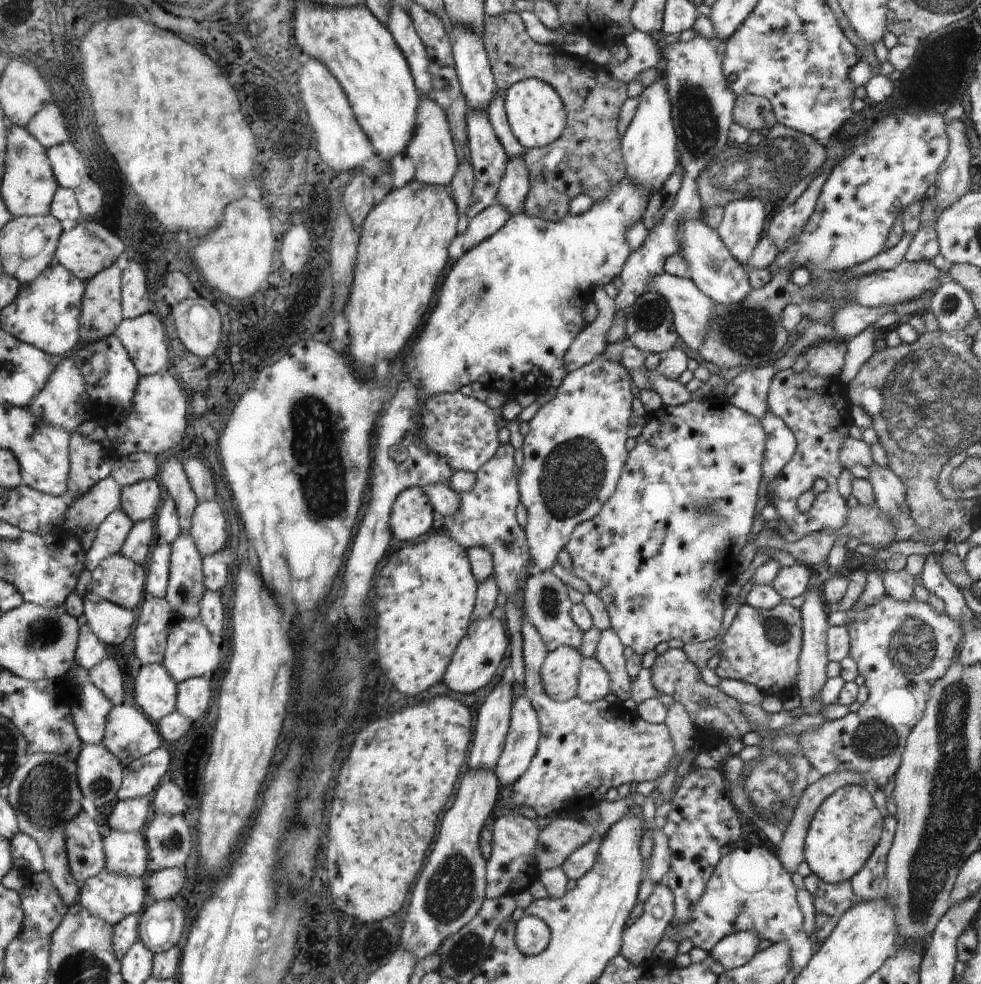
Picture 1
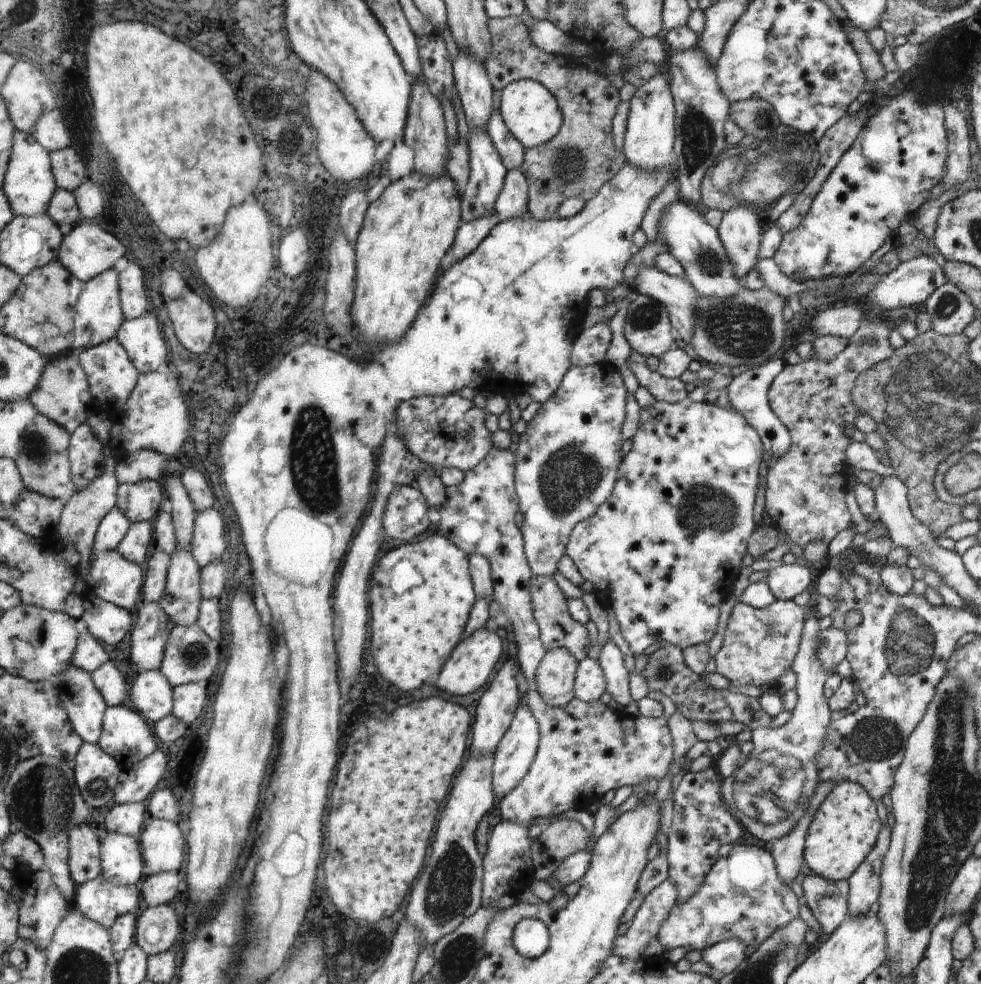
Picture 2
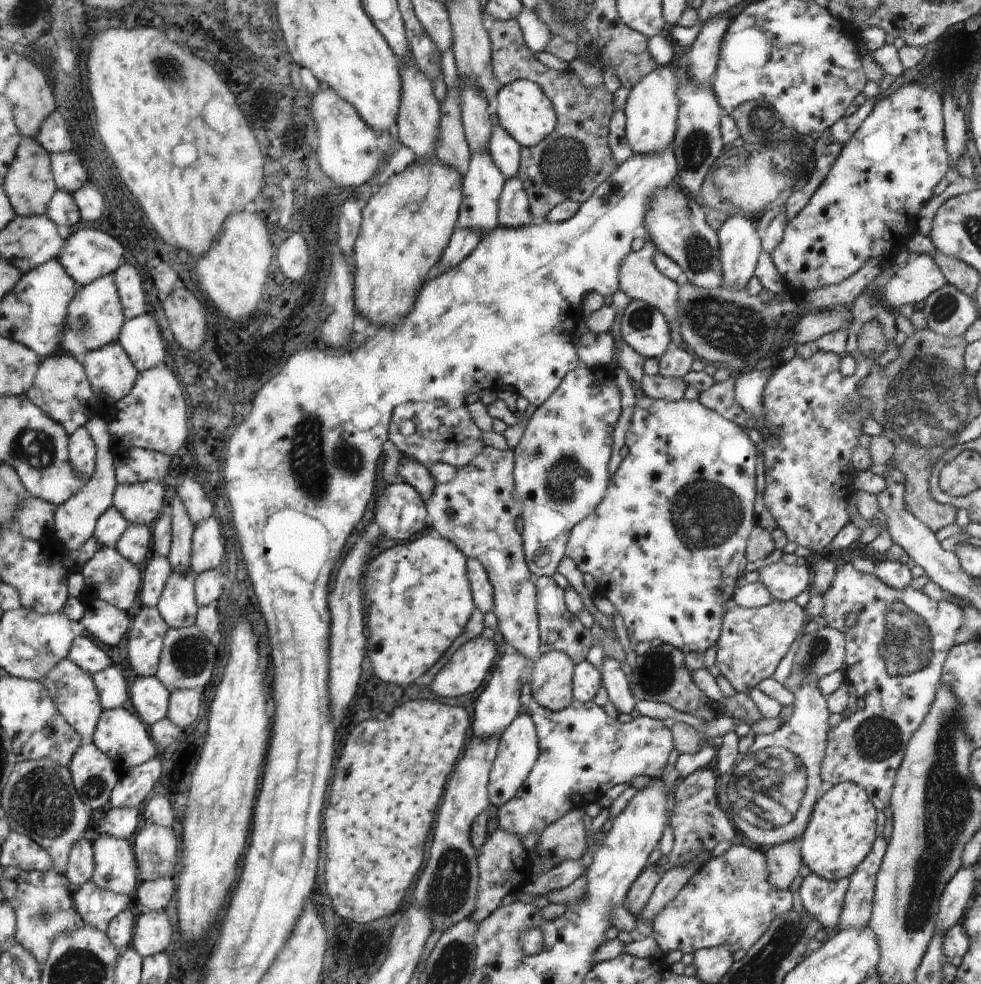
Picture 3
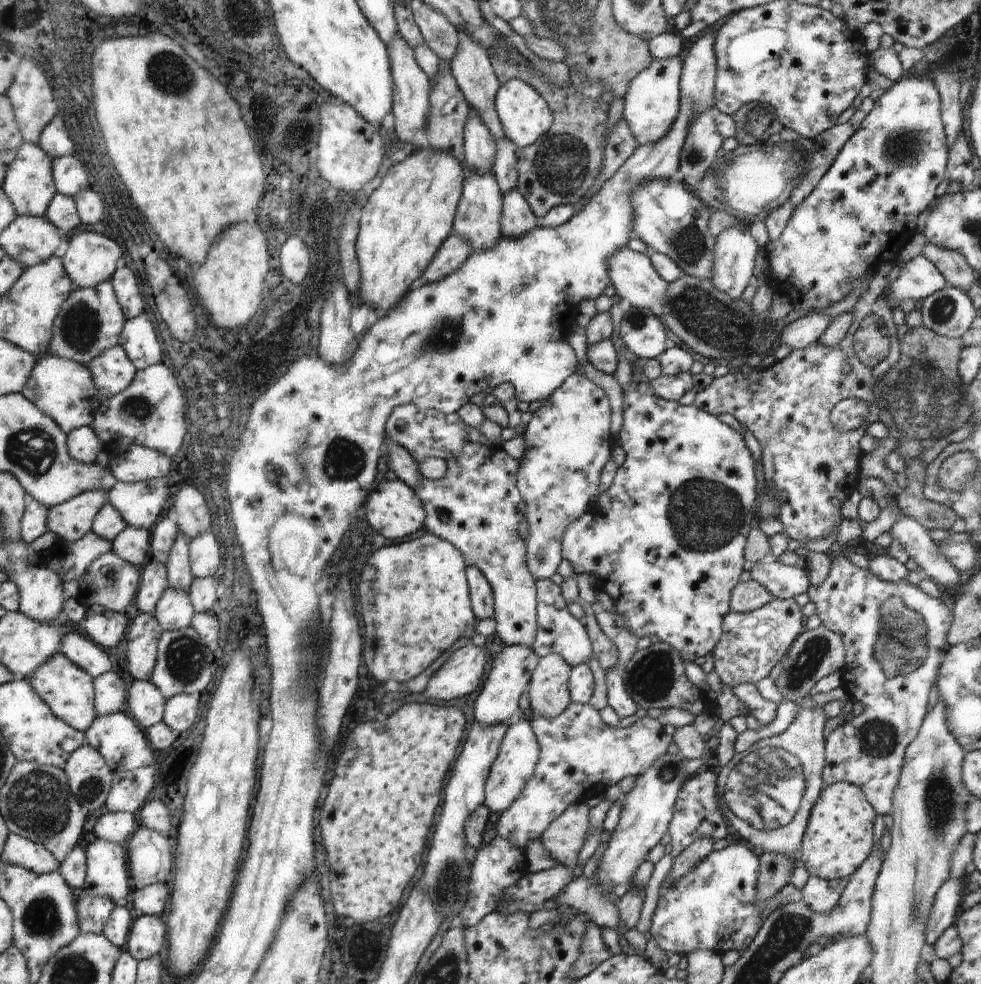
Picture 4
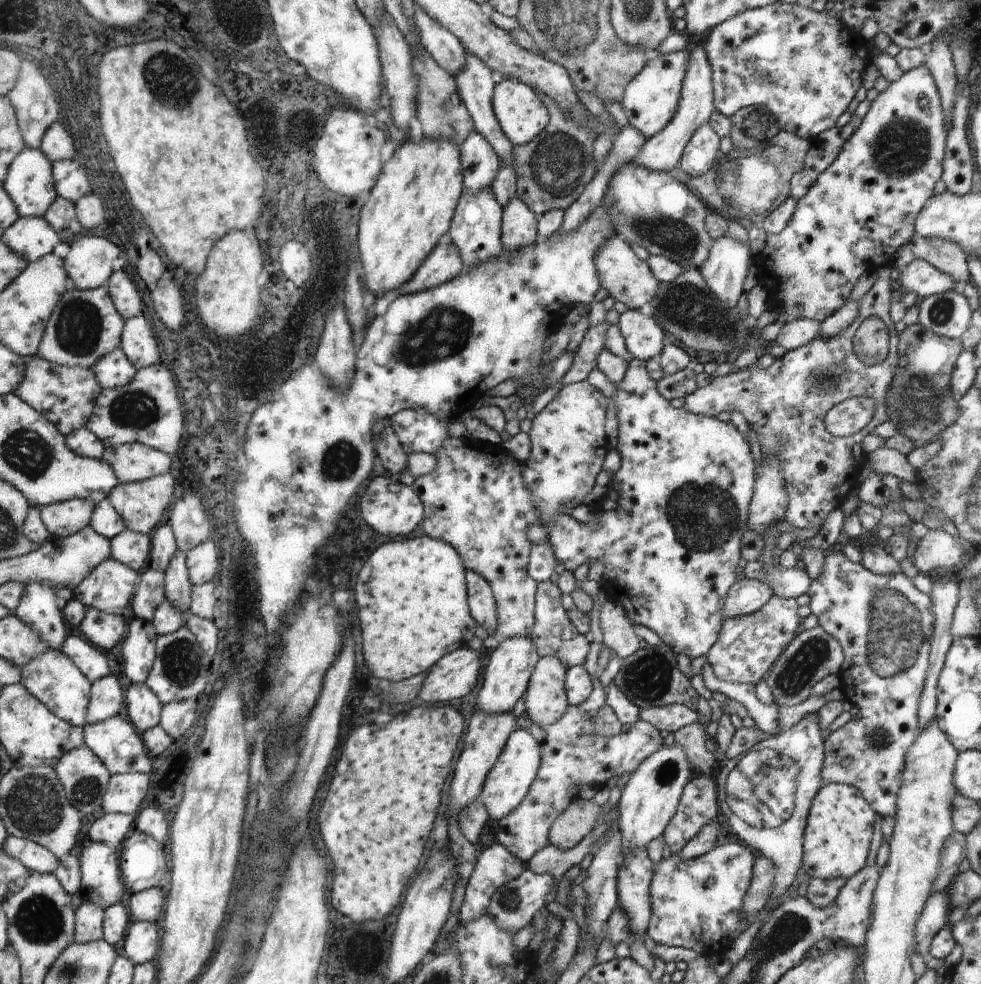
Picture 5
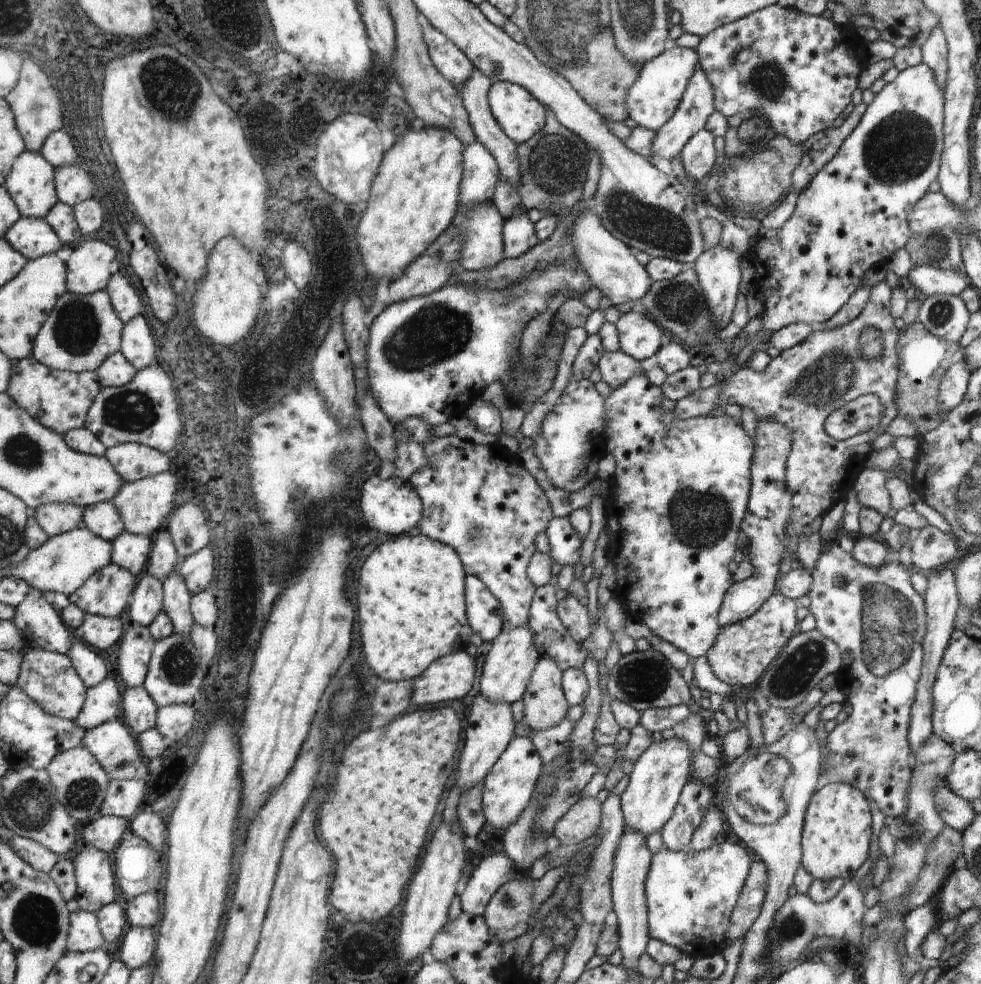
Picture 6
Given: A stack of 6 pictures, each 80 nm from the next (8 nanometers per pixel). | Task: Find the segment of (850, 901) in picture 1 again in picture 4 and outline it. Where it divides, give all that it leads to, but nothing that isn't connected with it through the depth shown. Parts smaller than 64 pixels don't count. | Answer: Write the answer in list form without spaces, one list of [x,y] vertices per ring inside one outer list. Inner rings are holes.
[[[810,876],[801,889],[802,901],[804,901],[814,912],[829,913],[832,907],[839,901],[842,891],[846,888],[849,879],[824,880]]]

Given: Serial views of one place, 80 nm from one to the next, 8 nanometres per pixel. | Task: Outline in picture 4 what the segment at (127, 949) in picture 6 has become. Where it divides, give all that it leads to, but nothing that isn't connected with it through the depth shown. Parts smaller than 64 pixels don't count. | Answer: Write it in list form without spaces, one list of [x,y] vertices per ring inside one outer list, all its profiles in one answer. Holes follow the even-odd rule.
[[[150,915],[135,916],[127,940],[128,952],[141,961],[164,952],[167,942],[165,918]]]

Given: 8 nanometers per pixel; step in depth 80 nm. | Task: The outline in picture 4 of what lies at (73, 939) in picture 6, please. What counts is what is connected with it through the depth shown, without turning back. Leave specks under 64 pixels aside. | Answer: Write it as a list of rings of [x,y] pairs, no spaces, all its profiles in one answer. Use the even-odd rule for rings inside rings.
[[[84,888],[77,892],[76,901],[81,933],[102,934],[116,908],[115,902],[110,897],[90,894]]]

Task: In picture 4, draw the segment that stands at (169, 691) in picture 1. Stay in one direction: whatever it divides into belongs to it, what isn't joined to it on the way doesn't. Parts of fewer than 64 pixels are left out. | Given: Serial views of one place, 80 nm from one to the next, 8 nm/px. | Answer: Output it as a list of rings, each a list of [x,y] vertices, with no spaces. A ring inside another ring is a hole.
[[[134,679],[129,692],[128,710],[145,727],[152,727],[163,720],[167,700],[150,681]]]

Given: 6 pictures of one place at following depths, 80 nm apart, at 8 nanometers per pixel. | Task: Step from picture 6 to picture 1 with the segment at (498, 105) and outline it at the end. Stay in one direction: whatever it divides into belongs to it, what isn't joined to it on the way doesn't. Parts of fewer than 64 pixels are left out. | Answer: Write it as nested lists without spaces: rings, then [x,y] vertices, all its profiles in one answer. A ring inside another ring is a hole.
[[[530,77],[514,83],[504,91],[504,108],[512,134],[527,149],[546,147],[560,138],[566,128],[566,111],[555,88],[547,82]]]

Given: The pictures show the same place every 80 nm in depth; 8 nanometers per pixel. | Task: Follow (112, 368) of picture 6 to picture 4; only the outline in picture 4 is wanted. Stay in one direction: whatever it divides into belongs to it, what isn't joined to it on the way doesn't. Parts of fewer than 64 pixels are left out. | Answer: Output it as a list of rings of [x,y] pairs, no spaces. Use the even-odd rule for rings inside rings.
[[[120,344],[92,359],[88,368],[94,378],[102,404],[106,404],[103,402],[104,399],[108,400],[118,395],[120,391],[126,390],[134,382],[137,369]]]

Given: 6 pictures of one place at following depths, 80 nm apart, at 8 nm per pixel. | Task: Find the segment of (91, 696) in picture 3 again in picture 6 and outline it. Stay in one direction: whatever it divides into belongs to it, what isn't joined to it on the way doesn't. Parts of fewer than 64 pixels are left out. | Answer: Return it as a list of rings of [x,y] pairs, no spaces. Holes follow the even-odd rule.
[[[41,648],[24,650],[22,668],[14,686],[23,690],[27,697],[37,702],[48,714],[71,721],[75,721],[80,714],[87,693],[87,685],[68,655]]]

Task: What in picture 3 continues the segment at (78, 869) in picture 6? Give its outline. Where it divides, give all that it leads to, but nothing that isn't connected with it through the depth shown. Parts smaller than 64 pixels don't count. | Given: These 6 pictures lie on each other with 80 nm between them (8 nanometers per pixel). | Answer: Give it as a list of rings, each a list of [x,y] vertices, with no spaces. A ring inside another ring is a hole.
[[[94,835],[94,868],[91,881],[101,889],[134,898],[138,886],[138,865],[130,842],[108,835]]]

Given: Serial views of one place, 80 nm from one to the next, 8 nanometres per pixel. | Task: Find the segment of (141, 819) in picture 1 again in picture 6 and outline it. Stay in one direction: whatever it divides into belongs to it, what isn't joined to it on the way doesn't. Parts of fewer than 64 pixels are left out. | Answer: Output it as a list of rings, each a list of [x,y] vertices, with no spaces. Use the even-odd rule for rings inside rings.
[[[101,816],[84,828],[83,842],[86,847],[96,847],[104,852],[114,852],[129,828],[129,821],[117,816]]]

